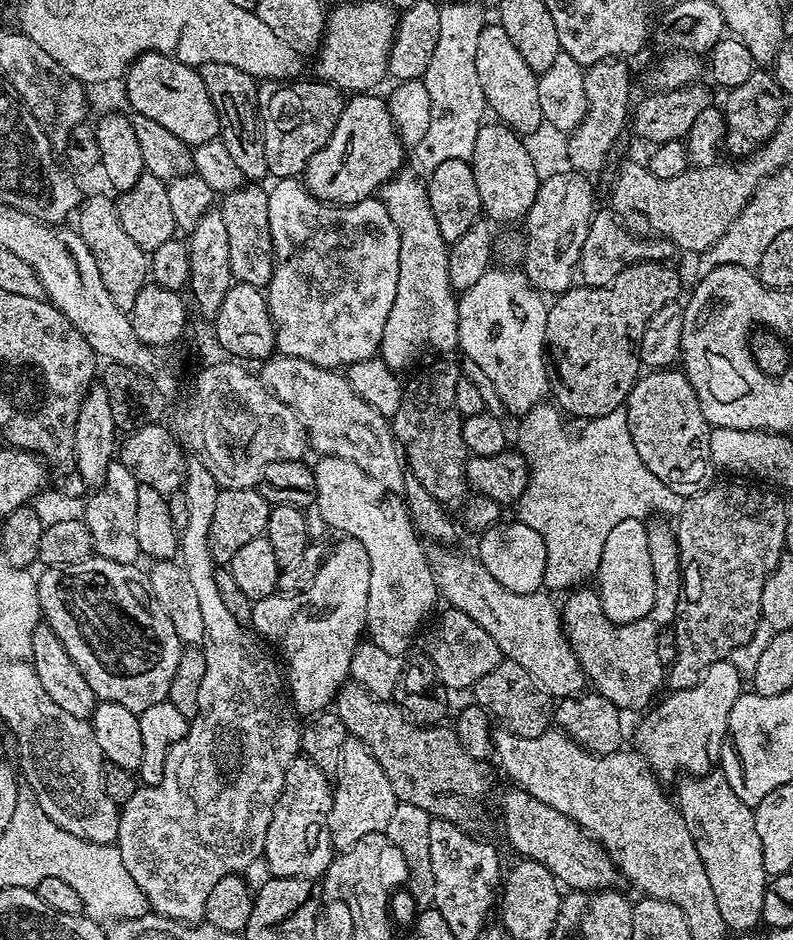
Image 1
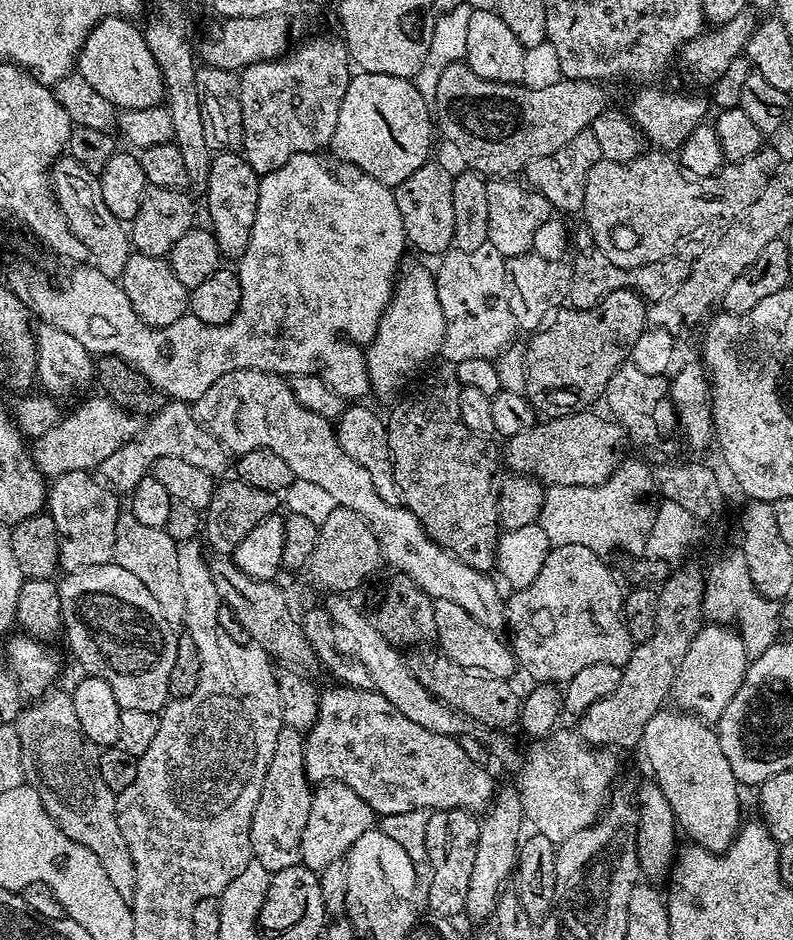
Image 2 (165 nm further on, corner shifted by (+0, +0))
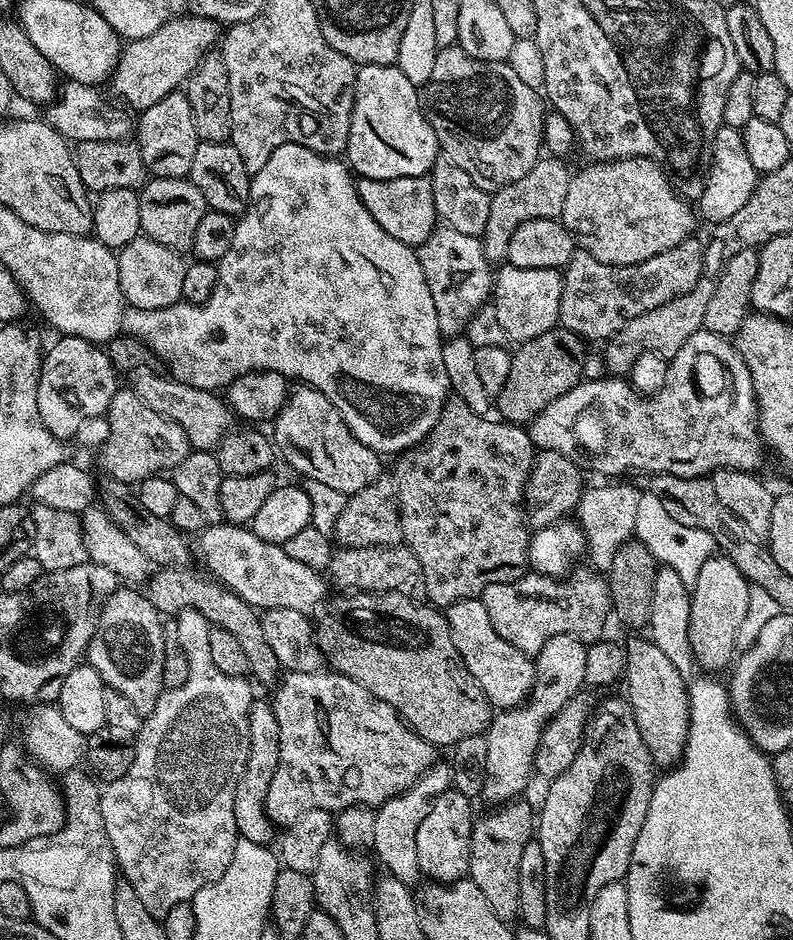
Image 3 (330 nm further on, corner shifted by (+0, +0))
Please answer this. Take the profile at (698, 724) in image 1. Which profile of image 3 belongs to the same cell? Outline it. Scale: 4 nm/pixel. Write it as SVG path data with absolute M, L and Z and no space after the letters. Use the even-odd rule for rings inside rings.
M723 554L705 555L698 570L698 578L692 581L690 591L690 646L692 658L700 664L705 673L719 673L719 668L727 669L733 663L736 652L736 631L746 618L750 606L750 585L748 579L734 566L734 562Z

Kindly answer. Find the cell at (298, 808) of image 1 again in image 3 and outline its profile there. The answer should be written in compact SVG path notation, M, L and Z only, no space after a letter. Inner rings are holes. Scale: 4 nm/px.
M253 699L248 715L248 725L250 726L250 734L248 735L250 754L248 755L248 765L234 794L234 822L237 833L243 839L271 845L274 825L266 814L264 803L266 802L266 792L270 790L270 782L274 779L274 770L278 766L280 742L278 740L278 718L274 716L272 705L267 699Z

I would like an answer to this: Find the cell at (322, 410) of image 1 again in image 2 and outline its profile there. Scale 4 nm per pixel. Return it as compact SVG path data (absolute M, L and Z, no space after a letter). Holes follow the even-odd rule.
M253 368L230 370L202 398L194 401L191 409L192 415L231 453L249 452L254 448L274 450L274 454L288 463L295 479L322 486L336 505L358 513L370 526L374 538L378 538L383 563L393 564L397 573L409 576L433 601L458 602L482 626L497 630L505 627L506 600L496 593L493 577L466 566L466 562L435 544L409 508L399 503L387 504L368 469L342 450L333 421L302 406L285 377Z

